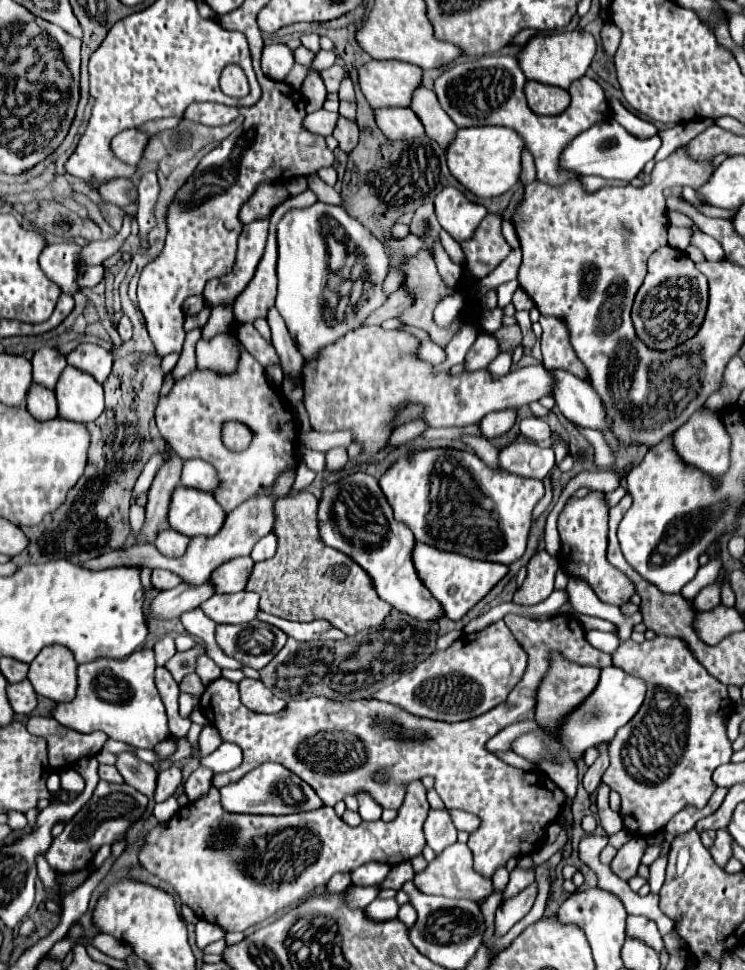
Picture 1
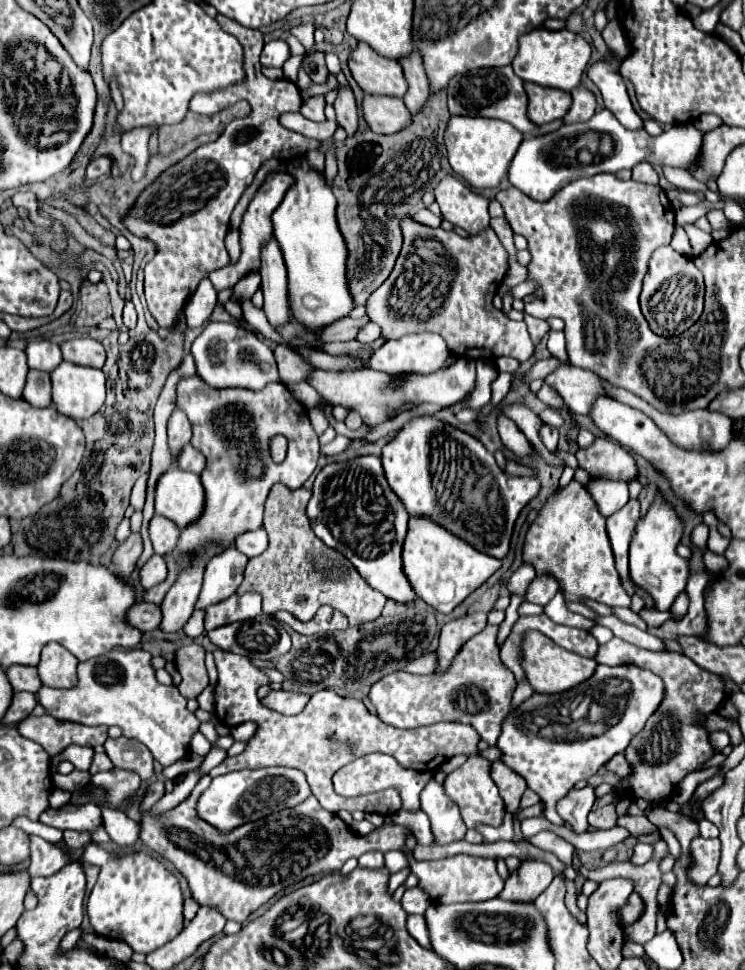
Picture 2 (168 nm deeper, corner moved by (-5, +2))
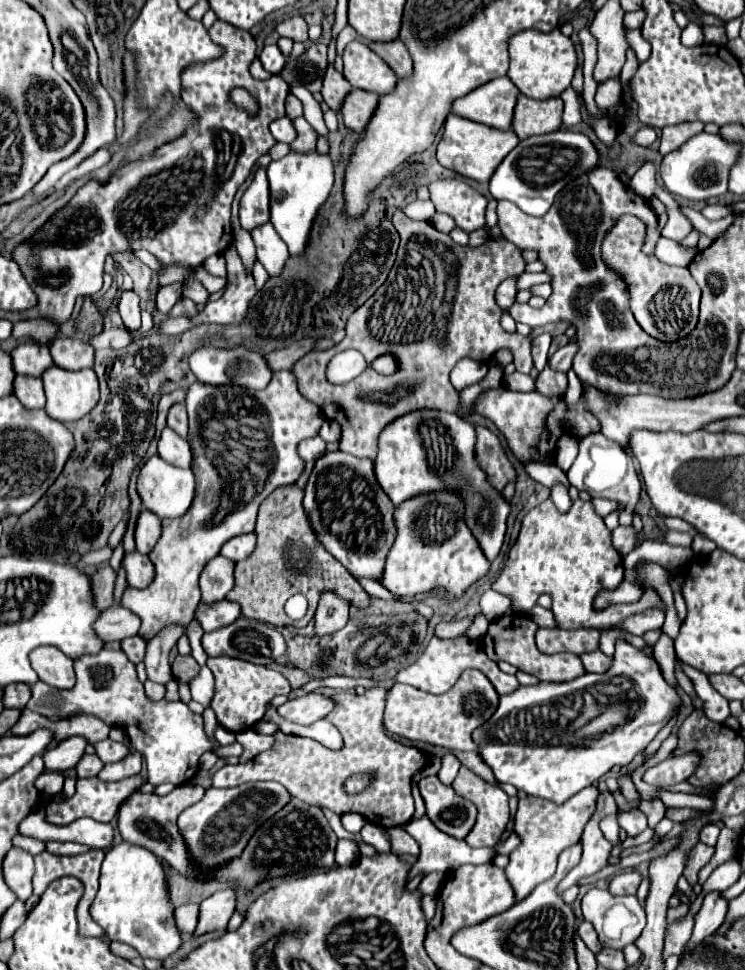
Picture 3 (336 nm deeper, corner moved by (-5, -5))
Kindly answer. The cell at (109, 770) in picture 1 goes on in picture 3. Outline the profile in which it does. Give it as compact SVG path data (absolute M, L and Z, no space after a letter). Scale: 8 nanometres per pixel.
M86 753L86 755L82 755L82 759L76 765L76 773L78 773L78 777L92 777L92 775L98 775L102 767L104 767L104 763L98 759L98 755Z

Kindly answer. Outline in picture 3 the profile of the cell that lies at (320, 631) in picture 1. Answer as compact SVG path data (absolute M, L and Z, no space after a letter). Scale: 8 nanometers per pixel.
M326 591L322 593L318 601L316 611L316 635L328 635L338 629L342 629L348 623L348 607L350 603L346 599L340 599L338 595Z

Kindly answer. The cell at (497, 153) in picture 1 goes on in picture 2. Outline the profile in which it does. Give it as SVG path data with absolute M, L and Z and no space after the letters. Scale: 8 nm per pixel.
M452 116L446 128L444 144L448 148L448 160L456 174L460 174L474 188L498 188L508 174L508 164L516 154L516 148L524 140L522 132L512 124L492 118L464 118Z

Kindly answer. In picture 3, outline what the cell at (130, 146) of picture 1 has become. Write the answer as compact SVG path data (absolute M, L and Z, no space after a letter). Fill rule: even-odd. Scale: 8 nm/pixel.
M216 21L212 29L208 29L208 33L210 39L224 49L224 55L216 61L212 59L208 63L192 63L192 67L186 67L182 75L182 101L190 111L196 113L196 121L174 141L164 143L154 153L116 169L106 185L96 181L88 181L86 185L82 185L76 195L62 209L58 209L32 237L12 249L12 259L18 263L28 285L34 289L38 305L34 309L18 313L4 311L4 319L10 319L12 323L36 317L46 317L58 323L68 321L78 297L92 297L100 291L104 261L108 255L146 249L162 261L158 271L161 275L170 263L196 267L210 255L222 253L228 243L232 243L230 203L238 187L250 175L256 159L268 153L268 149L276 143L268 125L270 121L284 115L284 99L290 89L282 77L258 81L250 75L248 67L256 57L256 43L248 31L238 29L226 21ZM234 87L246 87L256 97L256 101L260 103L260 113L256 117L248 117L244 111L230 105L228 93Z

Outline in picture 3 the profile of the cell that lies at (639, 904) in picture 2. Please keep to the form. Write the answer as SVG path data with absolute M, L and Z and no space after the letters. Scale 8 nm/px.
M590 889L584 895L582 913L584 913L584 919L594 925L600 943L604 947L610 947L610 949L624 949L626 945L634 943L640 937L640 933L642 933L642 929L646 925L644 907L638 903L636 897L632 897L632 895L614 897L608 891L602 891L602 889Z

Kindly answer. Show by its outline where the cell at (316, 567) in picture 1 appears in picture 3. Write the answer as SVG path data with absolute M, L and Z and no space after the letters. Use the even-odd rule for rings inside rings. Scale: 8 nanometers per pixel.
M286 485L286 487L278 487L274 489L260 505L260 511L258 511L258 521L256 521L256 551L244 559L244 561L238 561L236 567L234 567L234 589L226 595L228 601L234 601L234 603L240 603L240 611L244 617L248 619L256 619L256 621L264 621L264 623L270 623L270 625L276 625L276 627L284 627L284 625L292 625L292 627L306 627L306 623L314 617L316 613L316 605L318 605L318 599L320 599L320 593L324 591L334 591L336 595L348 599L350 603L358 605L358 607L368 607L368 595L366 591L358 585L358 581L348 575L348 571L344 571L344 565L342 563L336 563L336 559L332 559L332 555L328 555L328 551L324 551L324 545L318 543L316 539L316 533L312 531L310 523L308 523L308 517L304 513L304 507L302 507L302 497L304 493L296 487L296 485ZM296 593L302 593L306 599L308 599L308 611L302 619L294 621L286 615L284 611L284 603L288 597L296 595Z

